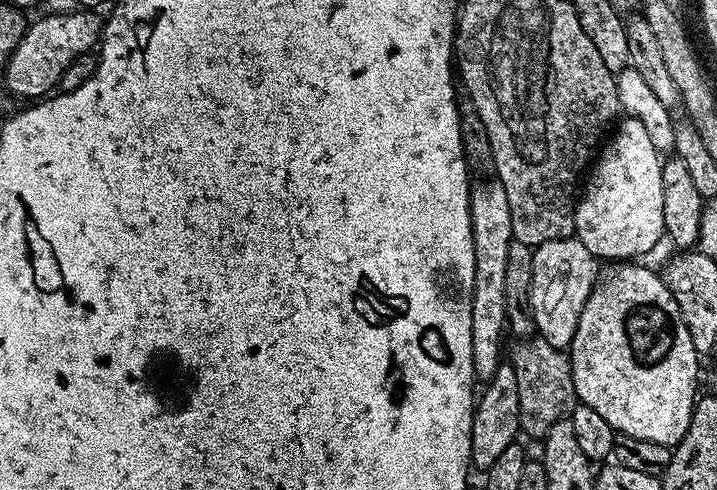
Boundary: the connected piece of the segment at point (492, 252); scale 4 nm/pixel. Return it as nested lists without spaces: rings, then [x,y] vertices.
[[[488,178],[485,184],[473,183],[470,188],[470,218],[472,219],[472,233],[474,234],[474,294],[472,295],[472,305],[470,306],[470,350],[472,351],[472,374],[477,381],[487,382],[494,378],[498,366],[502,363],[500,347],[504,344],[506,337],[506,325],[508,315],[506,314],[506,258],[510,256],[510,246],[512,245],[512,223],[510,222],[510,201],[506,198],[506,190],[502,182],[495,178]]]

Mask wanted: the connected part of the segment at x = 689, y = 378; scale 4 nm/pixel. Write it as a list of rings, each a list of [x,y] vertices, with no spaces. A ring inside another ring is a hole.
[[[608,262],[597,271],[596,281],[590,290],[590,298],[586,298],[586,306],[582,306],[582,318],[578,318],[578,330],[574,330],[574,338],[570,345],[572,377],[574,390],[579,403],[590,406],[590,410],[602,414],[606,422],[610,422],[612,431],[630,438],[642,438],[646,442],[658,442],[675,446],[686,434],[692,417],[692,407],[698,399],[696,392],[696,359],[698,353],[690,338],[690,330],[686,330],[686,322],[682,318],[682,310],[678,310],[678,302],[674,302],[674,294],[664,285],[663,275],[659,271],[645,268],[640,262]]]

